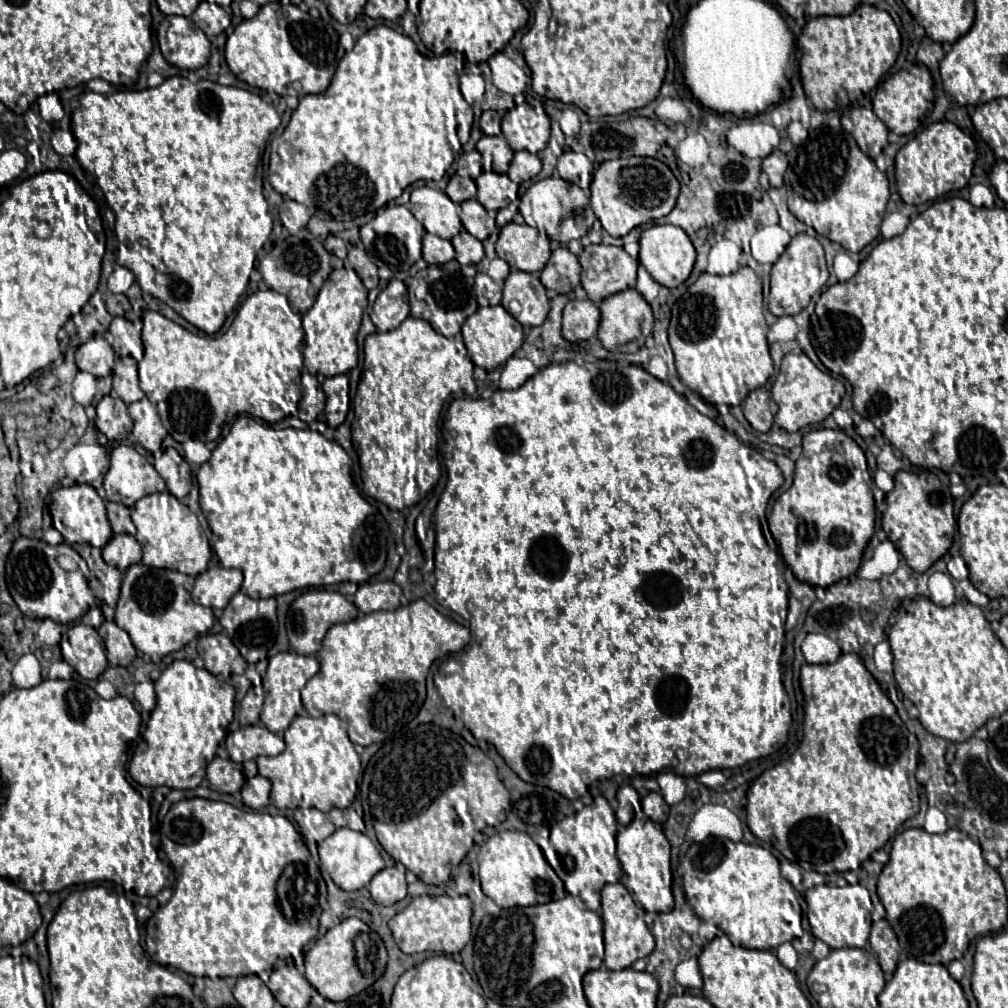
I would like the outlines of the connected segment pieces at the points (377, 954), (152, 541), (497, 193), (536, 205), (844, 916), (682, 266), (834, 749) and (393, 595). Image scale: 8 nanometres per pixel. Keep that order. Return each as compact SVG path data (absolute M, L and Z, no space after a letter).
M351 917L329 929L304 956L307 981L329 1001L345 1001L375 983L387 965L387 951L381 937L361 919Z
M169 491L153 493L139 499L131 507L131 519L137 527L135 539L143 547L143 563L149 567L173 569L185 575L199 575L207 569L211 559L211 547L207 537L201 533L197 515Z
M491 171L479 175L475 183L479 189L477 201L481 201L481 205L485 205L485 209L489 211L499 211L519 198L519 185L513 183L507 175Z
M547 177L533 183L519 203L519 213L525 223L531 227L543 227L549 239L559 243L569 243L573 239L581 239L593 225L595 215L589 205L589 197L577 185L569 185L569 181L561 181L561 177Z
M825 883L807 889L805 901L807 901L807 917L811 923L811 931L817 939L825 941L831 949L867 947L873 905L869 891L863 885L837 887L833 883Z
M651 225L645 227L639 239L641 251L639 251L639 263L649 271L649 275L669 289L679 287L691 273L695 265L695 247L689 241L687 233L677 225Z
M843 653L835 663L829 665L803 665L801 667L801 689L805 697L805 719L803 719L803 741L799 749L783 763L763 771L749 787L747 791L747 825L757 835L761 841L771 843L781 855L785 855L789 861L799 863L805 869L813 869L817 873L843 873L857 869L869 855L877 849L881 849L897 831L899 825L903 825L909 817L917 815L920 809L919 783L915 779L915 771L918 768L918 759L916 748L909 748L909 731L901 717L897 715L895 705L887 697L887 693L879 687L875 677L865 669L863 661L855 653Z
M377 581L377 583L361 583L353 603L357 609L363 613L373 613L373 611L391 611L399 607L401 599L401 587L393 581Z

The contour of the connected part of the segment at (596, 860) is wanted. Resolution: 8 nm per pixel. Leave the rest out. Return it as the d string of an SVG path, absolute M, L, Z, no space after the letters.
M595 797L591 805L585 805L581 811L565 817L557 825L551 827L551 843L557 853L571 855L575 861L572 871L563 868L553 868L563 881L565 889L573 896L578 896L584 907L597 911L601 907L601 889L607 883L617 883L621 877L621 863L615 855L615 833L617 833L617 819L613 809L609 807L605 797Z

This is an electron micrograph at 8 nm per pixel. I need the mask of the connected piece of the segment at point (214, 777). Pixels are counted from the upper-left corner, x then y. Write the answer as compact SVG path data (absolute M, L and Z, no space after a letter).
M215 757L207 765L207 781L209 781L209 787L213 791L237 793L243 787L243 783L245 783L243 765L241 763L233 763L231 759Z

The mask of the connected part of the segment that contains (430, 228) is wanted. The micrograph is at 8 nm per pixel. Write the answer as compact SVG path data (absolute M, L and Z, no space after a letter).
M429 187L413 189L407 207L425 227L425 231L437 237L453 239L463 229L461 219L457 215L457 205L439 189Z

